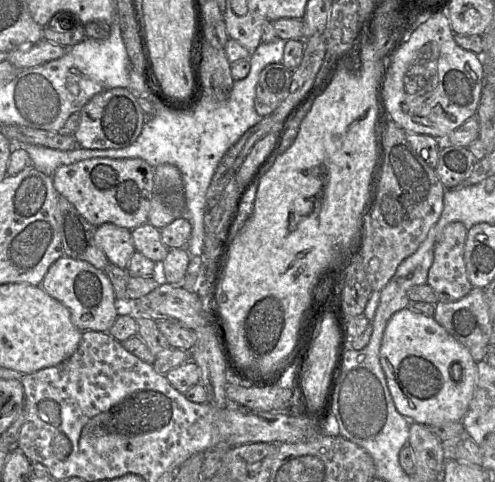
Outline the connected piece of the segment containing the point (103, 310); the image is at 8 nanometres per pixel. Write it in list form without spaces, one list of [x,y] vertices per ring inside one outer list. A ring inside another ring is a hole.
[[[65,255],[49,267],[41,282],[41,288],[69,309],[71,320],[80,331],[108,332],[118,315],[124,311],[103,270]]]

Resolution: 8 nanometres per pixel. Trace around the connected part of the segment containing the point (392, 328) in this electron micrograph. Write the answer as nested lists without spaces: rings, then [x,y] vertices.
[[[410,307],[395,312],[384,330],[379,359],[394,404],[408,421],[422,425],[462,421],[477,383],[477,362],[434,316]]]

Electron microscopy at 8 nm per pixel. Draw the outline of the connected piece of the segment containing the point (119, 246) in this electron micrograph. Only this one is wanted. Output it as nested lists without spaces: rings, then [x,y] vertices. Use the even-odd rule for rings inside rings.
[[[104,223],[96,227],[94,239],[109,263],[126,269],[135,251],[131,230],[112,223]]]

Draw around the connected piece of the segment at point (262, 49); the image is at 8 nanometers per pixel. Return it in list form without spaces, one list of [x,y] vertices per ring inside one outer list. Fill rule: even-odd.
[[[282,39],[271,43],[261,42],[249,57],[249,74],[244,79],[234,82],[229,98],[225,101],[217,102],[203,98],[204,90],[199,89],[182,102],[168,104],[159,101],[148,91],[145,91],[146,94],[142,94],[141,97],[145,97],[152,103],[154,115],[147,118],[136,141],[127,147],[120,149],[76,147],[71,151],[60,151],[33,144],[14,144],[14,146],[23,146],[32,160],[33,167],[48,176],[52,176],[55,170],[62,165],[69,165],[90,158],[139,158],[153,168],[161,164],[176,166],[183,180],[185,218],[192,227],[190,239],[184,248],[190,256],[202,256],[205,241],[204,216],[207,212],[206,193],[208,187],[227,150],[249,128],[262,119],[254,106],[259,75],[269,64],[282,64],[285,43],[286,41]]]

